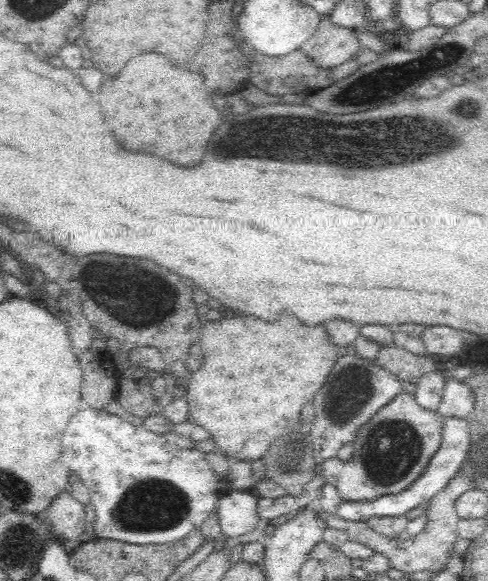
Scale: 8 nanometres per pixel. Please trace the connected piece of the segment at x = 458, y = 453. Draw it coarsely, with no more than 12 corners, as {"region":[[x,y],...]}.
{"region":[[445,417],[427,471],[400,494],[343,501],[336,515],[366,521],[425,506],[458,472],[471,438],[467,417]]}

